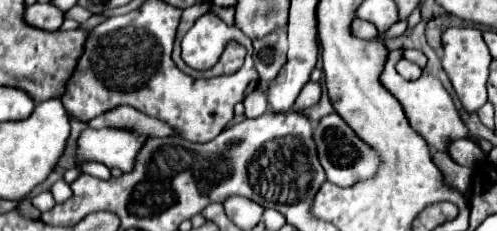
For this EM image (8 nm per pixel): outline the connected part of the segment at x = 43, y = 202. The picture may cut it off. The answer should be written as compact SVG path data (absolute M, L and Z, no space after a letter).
M41 192L41 194L37 194L37 196L31 200L31 204L33 204L39 212L45 212L45 210L49 210L49 208L55 206L55 200L53 200L51 192Z

